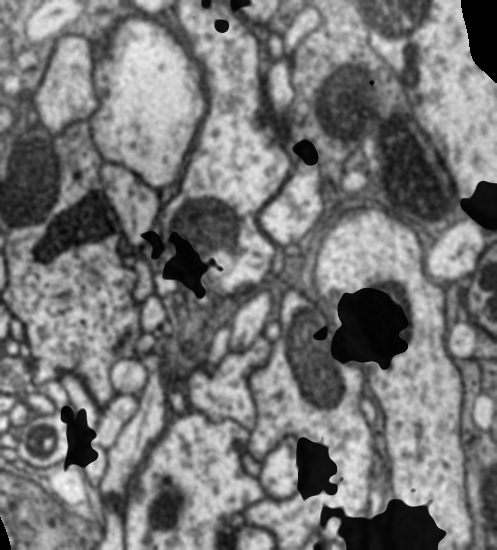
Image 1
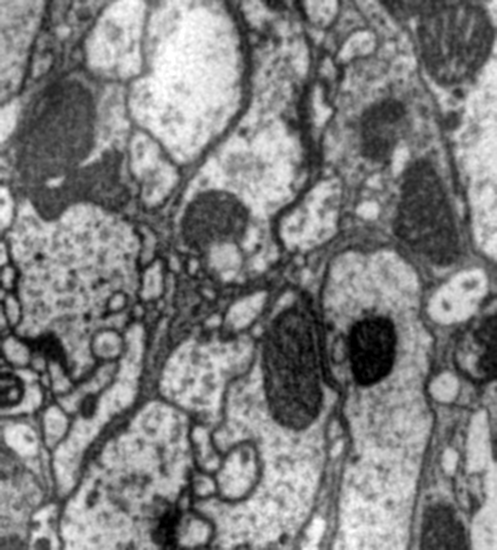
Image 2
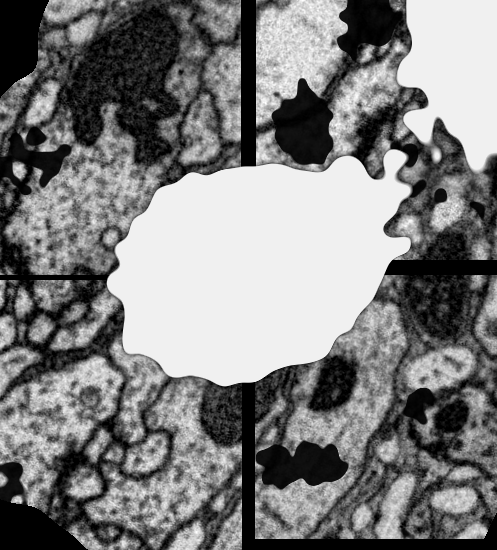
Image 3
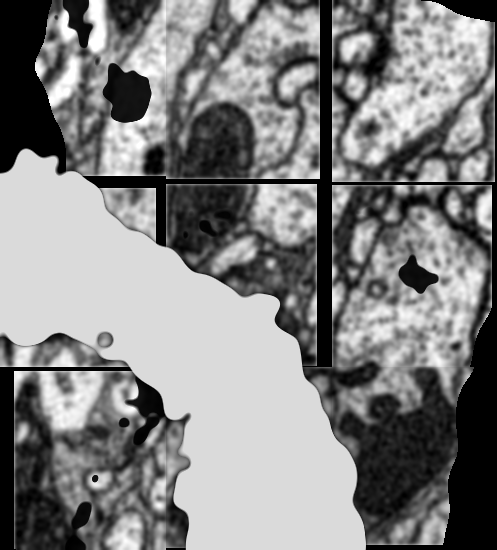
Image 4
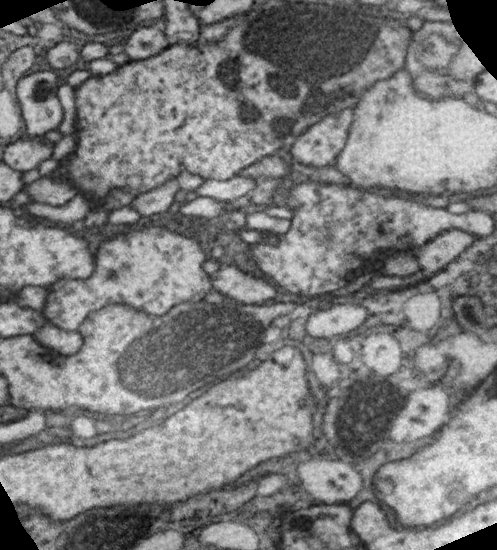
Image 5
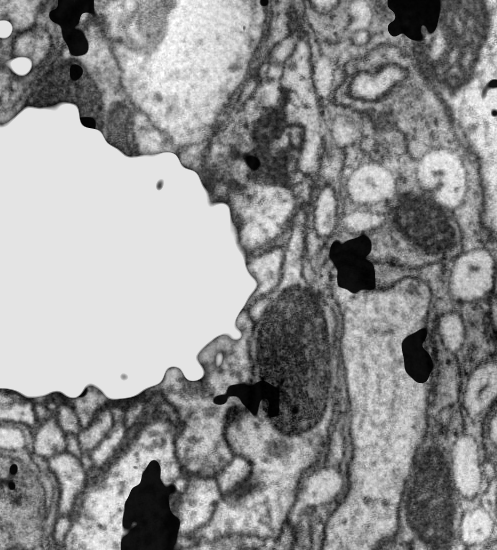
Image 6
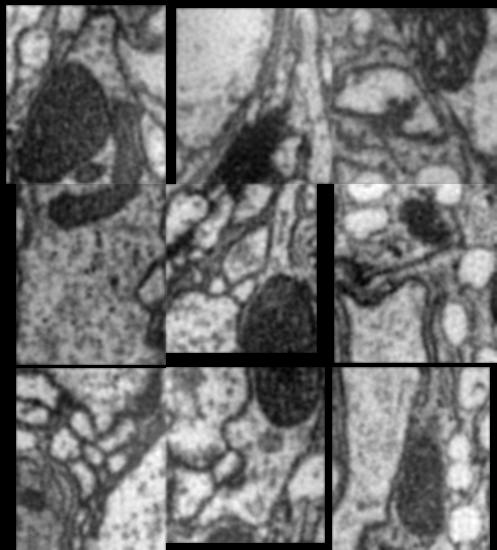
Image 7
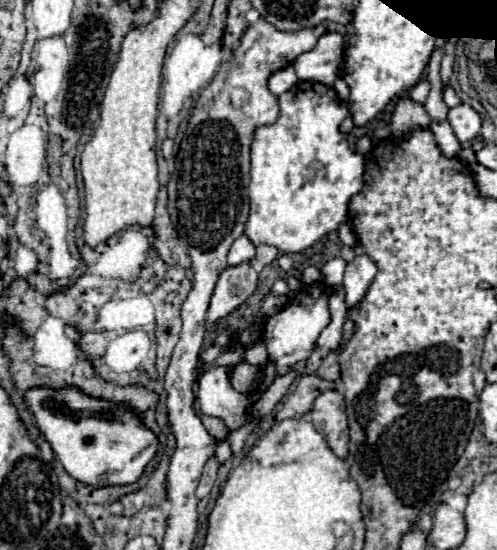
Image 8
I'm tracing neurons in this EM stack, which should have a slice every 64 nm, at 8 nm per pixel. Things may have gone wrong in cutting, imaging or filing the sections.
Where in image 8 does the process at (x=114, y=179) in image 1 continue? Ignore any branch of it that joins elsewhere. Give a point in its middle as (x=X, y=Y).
(x=327, y=415)

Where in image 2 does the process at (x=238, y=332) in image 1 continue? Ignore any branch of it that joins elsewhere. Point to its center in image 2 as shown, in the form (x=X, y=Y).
(x=247, y=309)

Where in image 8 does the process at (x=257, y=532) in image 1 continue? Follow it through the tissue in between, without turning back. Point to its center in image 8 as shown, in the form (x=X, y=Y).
(x=322, y=65)

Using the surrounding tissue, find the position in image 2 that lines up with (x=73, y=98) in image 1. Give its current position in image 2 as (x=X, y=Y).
(x=119, y=62)

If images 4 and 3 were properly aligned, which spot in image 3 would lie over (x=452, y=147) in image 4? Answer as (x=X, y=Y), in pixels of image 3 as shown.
(x=14, y=363)

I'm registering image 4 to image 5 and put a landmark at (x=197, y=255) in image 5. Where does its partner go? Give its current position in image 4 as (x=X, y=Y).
(x=281, y=244)

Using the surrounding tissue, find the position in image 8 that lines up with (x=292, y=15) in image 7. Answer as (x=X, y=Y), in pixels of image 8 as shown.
(x=190, y=539)

